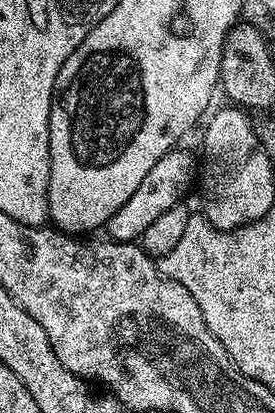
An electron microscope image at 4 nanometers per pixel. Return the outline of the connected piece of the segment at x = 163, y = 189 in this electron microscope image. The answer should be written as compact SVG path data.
M174 147L163 154L152 169L142 178L141 185L134 190L133 196L109 220L106 220L106 234L116 242L134 242L144 235L147 227L155 223L168 209L180 204L199 177L198 158L189 152Z

